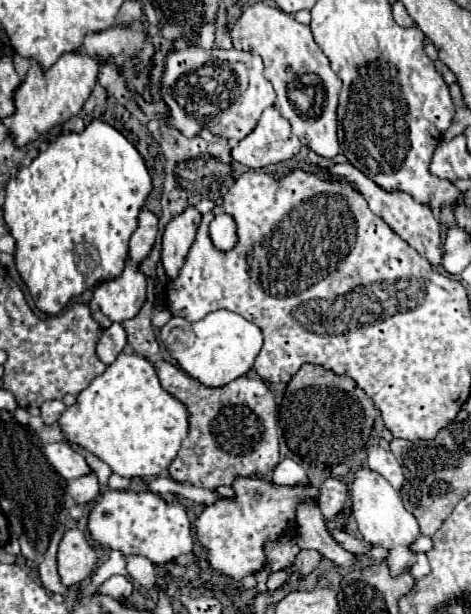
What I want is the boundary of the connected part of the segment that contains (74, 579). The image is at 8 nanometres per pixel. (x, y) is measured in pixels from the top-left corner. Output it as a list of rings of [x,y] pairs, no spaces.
[[[77,527],[65,531],[57,551],[57,565],[63,585],[73,587],[87,581],[97,569],[97,559],[97,551],[85,531]]]

